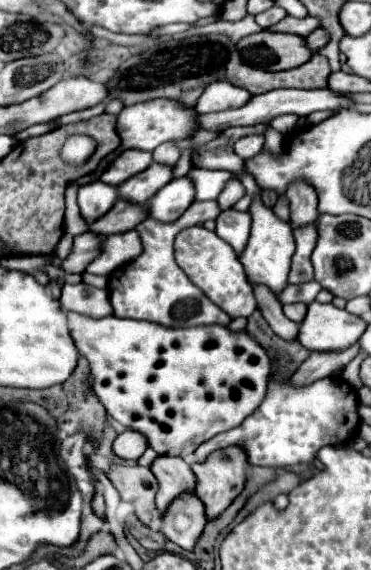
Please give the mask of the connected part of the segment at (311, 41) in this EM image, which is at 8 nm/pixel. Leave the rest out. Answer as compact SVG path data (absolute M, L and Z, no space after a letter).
M316 29L316 31L312 31L308 37L304 37L304 41L306 41L306 45L308 45L308 49L312 51L312 53L316 53L320 47L324 47L326 43L328 43L328 33L324 31L324 29Z

